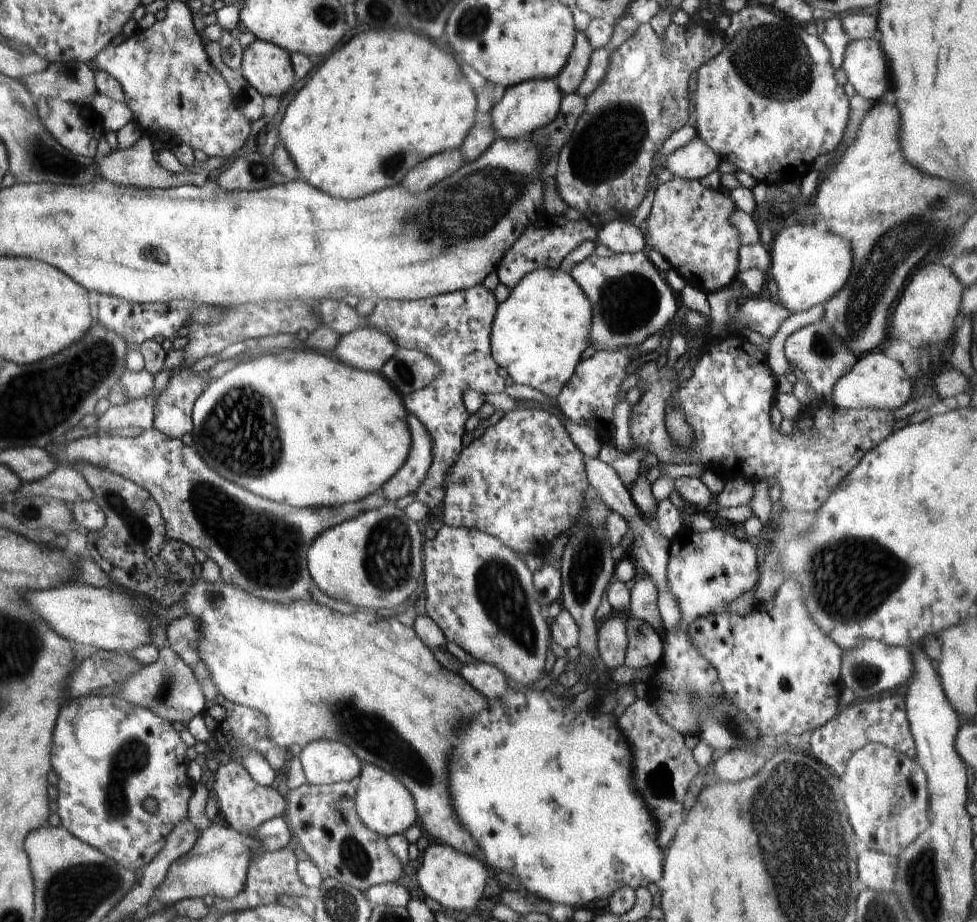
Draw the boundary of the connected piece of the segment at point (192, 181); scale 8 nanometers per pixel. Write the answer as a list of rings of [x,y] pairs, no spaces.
[[[144,134],[130,148],[112,151],[108,156],[101,157],[98,160],[98,172],[102,174],[102,179],[107,181],[124,186],[133,186],[134,188],[151,188],[152,190],[178,188],[179,186],[197,186],[202,188],[208,182],[208,172],[190,172],[185,170],[184,172],[172,174],[172,172],[164,170],[156,162],[152,138]]]

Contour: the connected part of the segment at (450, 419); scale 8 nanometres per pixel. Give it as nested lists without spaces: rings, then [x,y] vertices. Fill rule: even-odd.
[[[480,283],[468,290],[447,292],[446,294],[437,294],[430,298],[413,301],[379,299],[376,301],[372,314],[365,318],[368,327],[385,334],[397,347],[414,349],[428,354],[440,368],[440,374],[434,378],[430,385],[403,397],[406,410],[418,418],[424,424],[424,428],[428,430],[428,434],[432,436],[432,464],[424,482],[420,484],[420,488],[415,492],[417,500],[424,502],[430,511],[438,508],[440,502],[444,500],[444,474],[458,460],[460,451],[468,439],[465,432],[465,422],[470,414],[462,402],[464,392],[474,389],[476,392],[486,395],[490,392],[506,391],[504,379],[498,373],[499,366],[494,360],[492,348],[490,348],[492,323],[498,305],[494,293]]]

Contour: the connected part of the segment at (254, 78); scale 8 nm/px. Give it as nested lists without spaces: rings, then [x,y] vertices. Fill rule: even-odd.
[[[258,39],[243,50],[241,71],[263,97],[280,97],[288,92],[295,76],[289,52]]]

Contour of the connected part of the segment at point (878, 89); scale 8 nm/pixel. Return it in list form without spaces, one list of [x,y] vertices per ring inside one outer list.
[[[874,40],[850,41],[844,52],[842,70],[856,94],[864,96],[864,100],[876,102],[888,88],[886,64]]]

